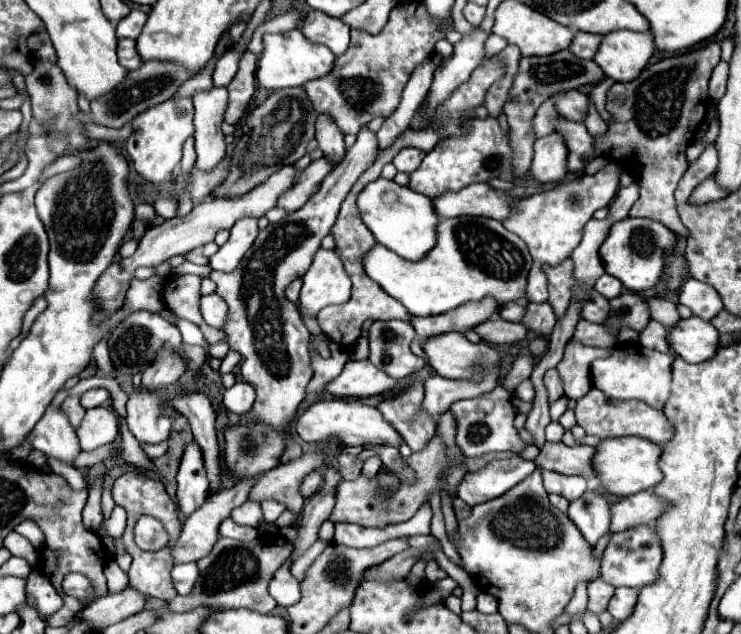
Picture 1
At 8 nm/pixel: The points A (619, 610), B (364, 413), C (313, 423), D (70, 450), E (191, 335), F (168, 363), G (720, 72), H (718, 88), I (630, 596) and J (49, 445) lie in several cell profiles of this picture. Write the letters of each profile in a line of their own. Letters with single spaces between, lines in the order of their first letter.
A I
B C
D J
E
F
G H

